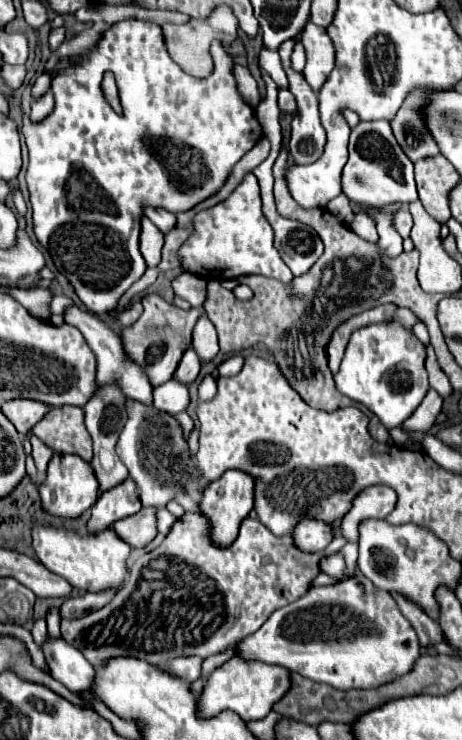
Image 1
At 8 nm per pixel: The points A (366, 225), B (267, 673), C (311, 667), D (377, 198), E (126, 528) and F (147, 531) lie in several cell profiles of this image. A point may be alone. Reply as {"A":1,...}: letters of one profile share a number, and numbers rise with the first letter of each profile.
{"A":1,"B":2,"C":3,"D":4,"E":5,"F":5}

